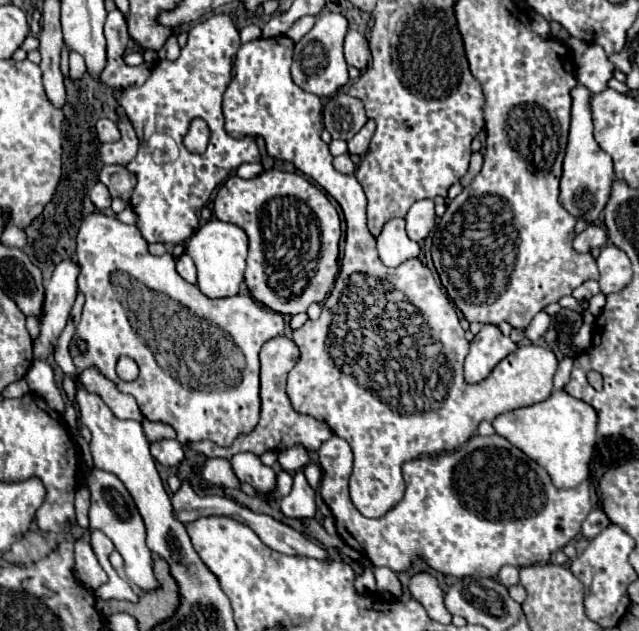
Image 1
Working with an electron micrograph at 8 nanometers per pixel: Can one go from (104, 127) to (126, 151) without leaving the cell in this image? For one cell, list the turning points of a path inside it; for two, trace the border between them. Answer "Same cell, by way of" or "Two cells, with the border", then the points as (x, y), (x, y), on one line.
Two cells, with the border (101, 144), (118, 142), (121, 139), (121, 133), (118, 129), (117, 122)

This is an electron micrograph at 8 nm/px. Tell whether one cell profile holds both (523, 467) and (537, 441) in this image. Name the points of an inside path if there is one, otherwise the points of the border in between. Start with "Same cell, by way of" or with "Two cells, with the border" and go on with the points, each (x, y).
Two cells, with the border (496, 434), (510, 441), (514, 447), (520, 449), (532, 461), (543, 467), (550, 474), (552, 483), (560, 489), (577, 487), (580, 483), (590, 479)

